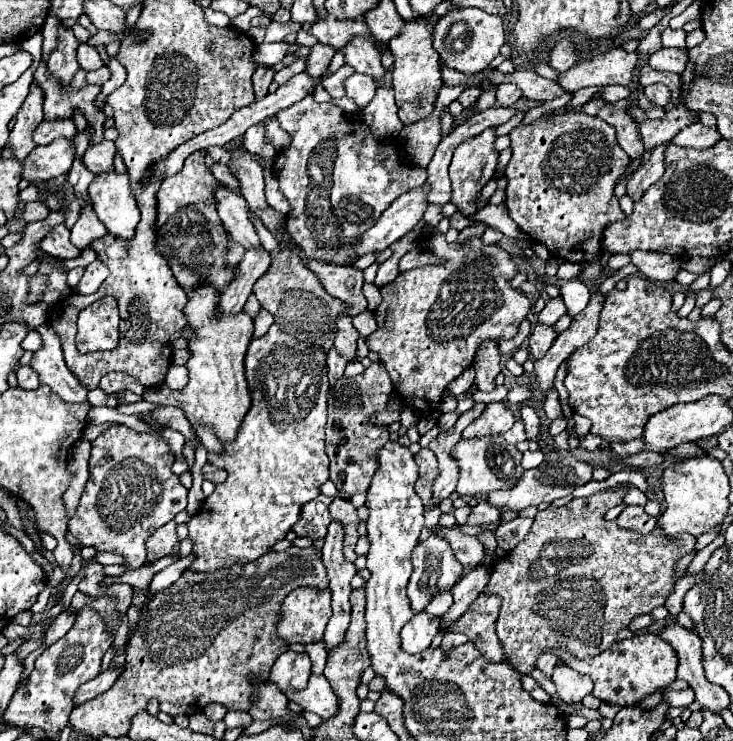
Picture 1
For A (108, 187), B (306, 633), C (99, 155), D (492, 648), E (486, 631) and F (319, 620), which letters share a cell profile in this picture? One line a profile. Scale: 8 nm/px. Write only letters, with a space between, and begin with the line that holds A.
A
B F
C
D E

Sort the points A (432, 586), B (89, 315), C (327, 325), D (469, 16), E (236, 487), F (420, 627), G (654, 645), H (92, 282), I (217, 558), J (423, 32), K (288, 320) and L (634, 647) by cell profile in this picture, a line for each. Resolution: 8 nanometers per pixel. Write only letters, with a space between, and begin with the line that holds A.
A
B
C K
D
E I
F
G L
H
J

